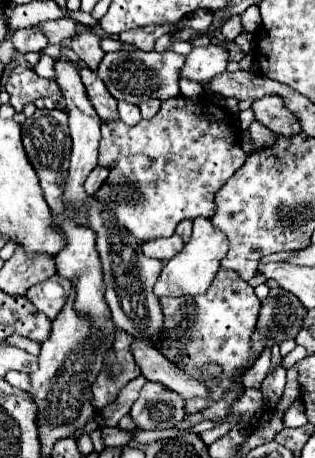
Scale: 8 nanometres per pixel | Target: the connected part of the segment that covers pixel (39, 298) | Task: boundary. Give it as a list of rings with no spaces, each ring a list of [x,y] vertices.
[[[52,275],[50,279],[30,287],[26,297],[34,303],[34,307],[38,311],[42,311],[46,317],[54,319],[62,311],[70,291],[72,291],[70,281],[64,281],[58,275]]]

